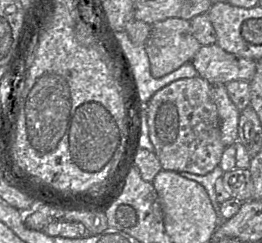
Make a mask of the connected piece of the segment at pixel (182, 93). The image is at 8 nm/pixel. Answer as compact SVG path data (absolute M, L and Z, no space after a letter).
M200 76L179 79L158 90L148 102L149 139L154 153L161 163L162 170L206 175L219 165L226 146L221 141L220 121L216 104L212 98L212 86L212 83Z

